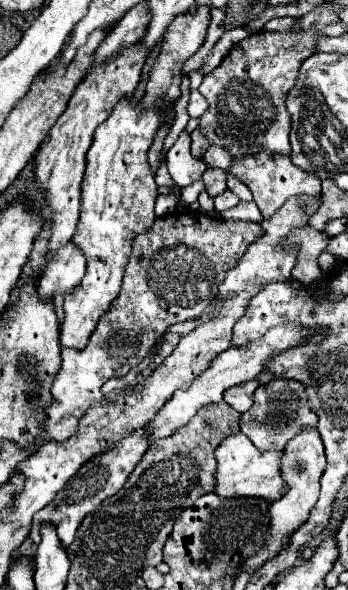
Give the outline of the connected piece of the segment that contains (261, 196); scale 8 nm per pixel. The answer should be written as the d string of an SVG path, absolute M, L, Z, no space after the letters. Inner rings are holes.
M258 152L256 156L232 160L232 166L228 168L228 172L234 174L240 182L244 182L250 188L254 202L258 204L264 218L270 218L290 196L296 196L296 194L320 196L320 190L310 190L310 188L320 188L320 178L314 176L312 172L306 172L294 166L288 156L276 156L272 152Z

